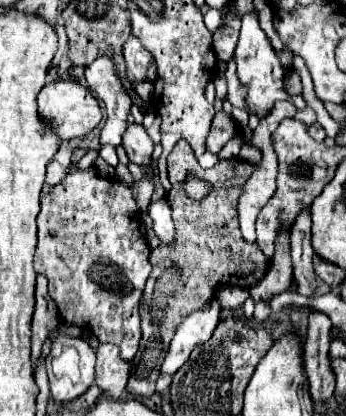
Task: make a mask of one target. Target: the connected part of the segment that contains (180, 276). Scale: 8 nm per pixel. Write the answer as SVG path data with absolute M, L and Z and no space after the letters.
M226 159L196 175L212 185L212 191L202 201L192 201L184 193L182 183L174 183L172 191L166 193L176 227L176 245L172 249L158 247L150 253L152 273L140 301L142 341L132 361L132 373L126 385L126 391L136 397L150 397L154 393L156 379L176 325L180 325L188 313L204 307L214 297L216 285L250 289L266 275L268 269L262 251L258 245L248 245L242 239L236 221L236 197L240 195L244 181L252 175L252 165L242 159Z

